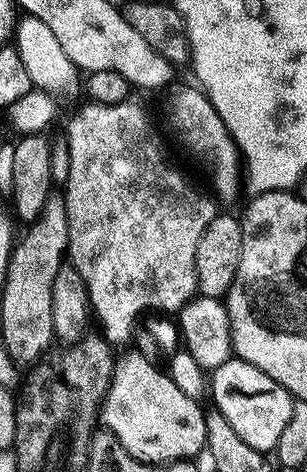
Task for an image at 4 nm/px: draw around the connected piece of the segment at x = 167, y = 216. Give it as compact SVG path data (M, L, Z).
M136 100L116 106L87 103L87 108L71 118L70 133L64 136L71 154L71 177L64 183L70 231L68 260L74 263L73 271L84 278L93 319L111 346L128 343L134 336L134 323L145 312L180 314L196 299L196 250L200 250L200 238L220 215L219 201L209 191L197 188L170 161L149 110Z

